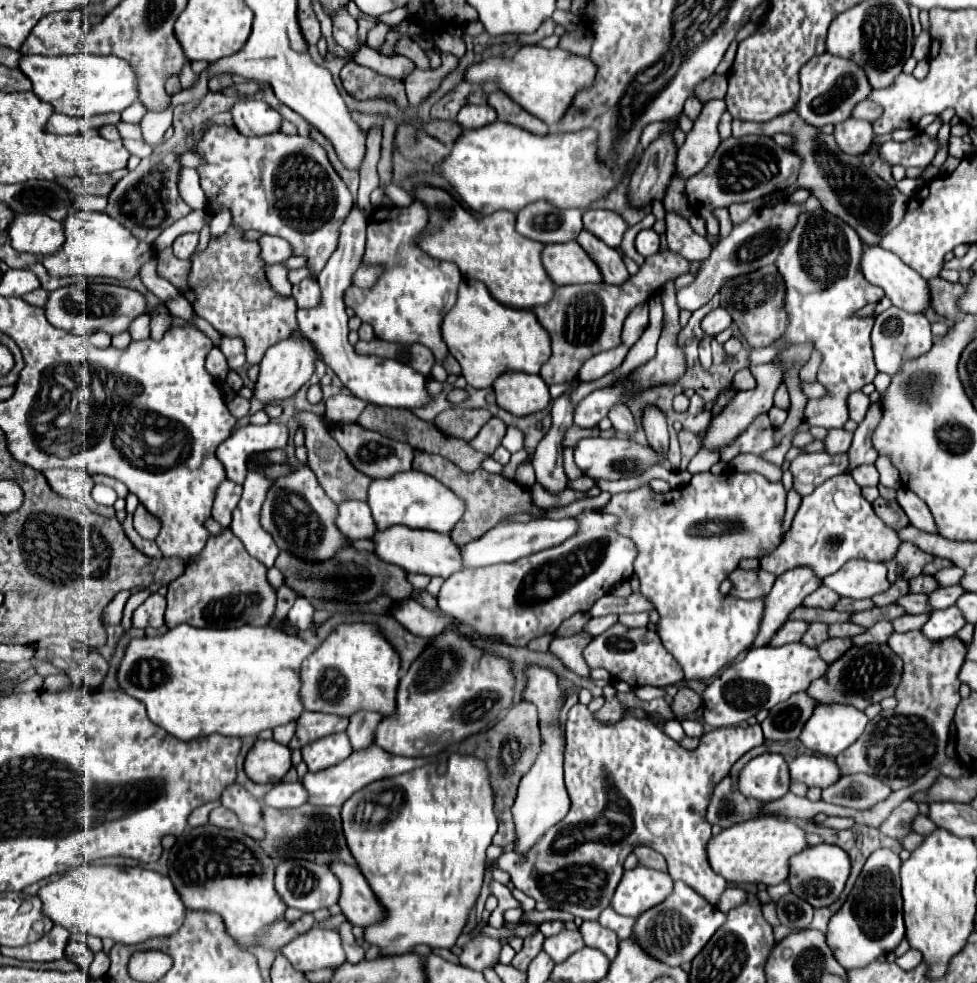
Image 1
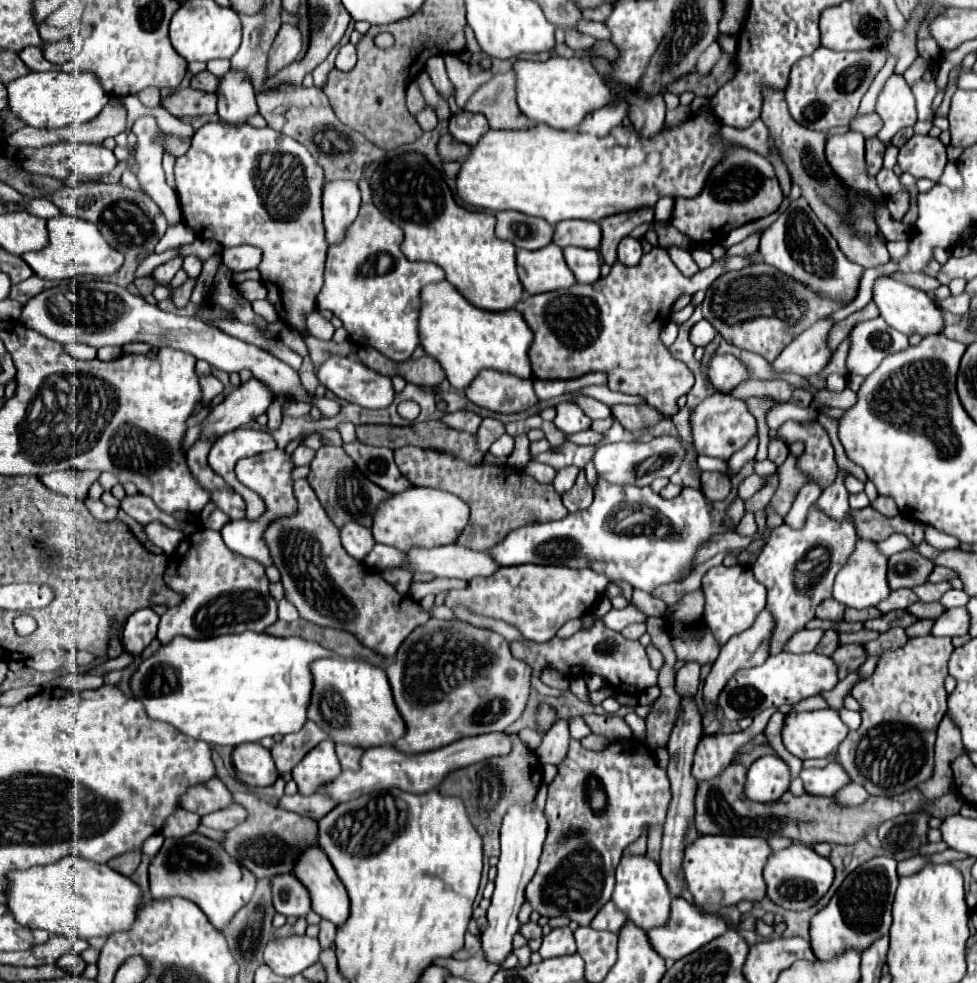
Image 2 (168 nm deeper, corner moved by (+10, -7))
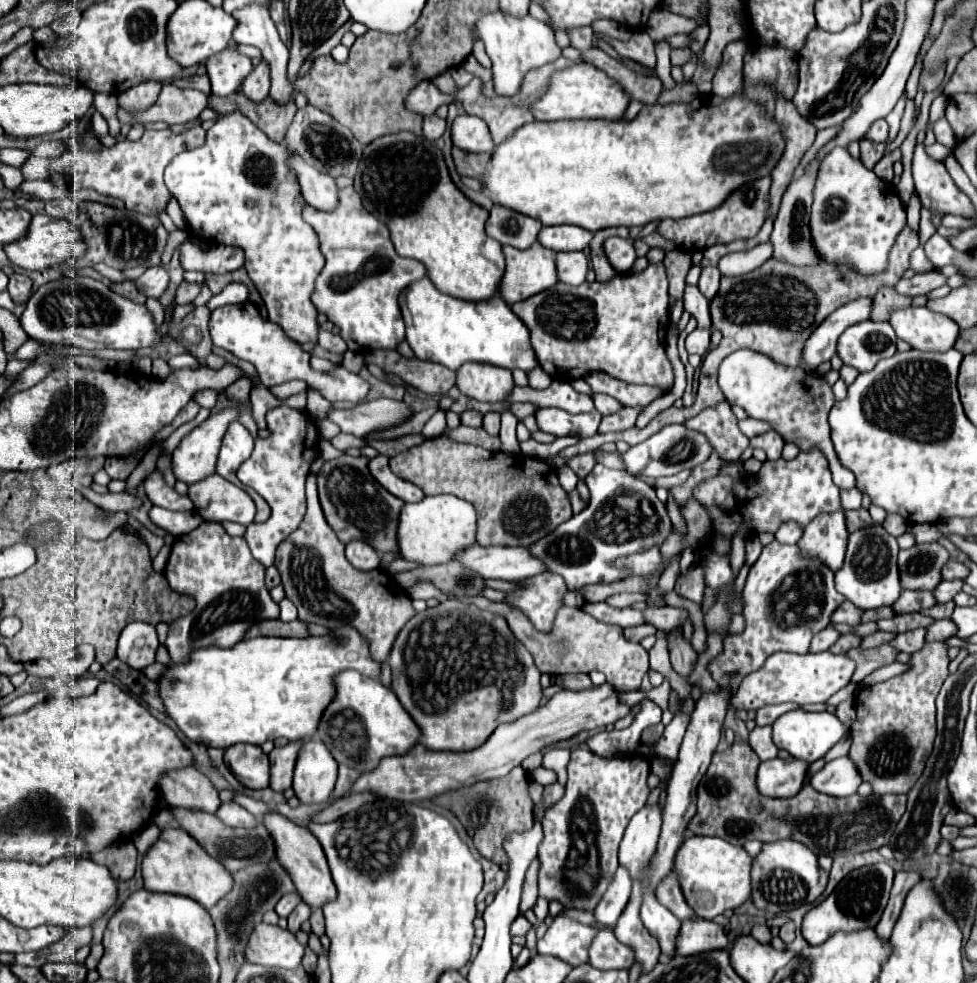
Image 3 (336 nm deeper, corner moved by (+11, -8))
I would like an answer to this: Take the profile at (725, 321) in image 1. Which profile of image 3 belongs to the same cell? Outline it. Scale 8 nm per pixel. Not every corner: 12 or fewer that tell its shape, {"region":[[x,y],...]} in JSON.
{"region":[[695,329],[685,341],[687,353],[709,351],[711,331]]}

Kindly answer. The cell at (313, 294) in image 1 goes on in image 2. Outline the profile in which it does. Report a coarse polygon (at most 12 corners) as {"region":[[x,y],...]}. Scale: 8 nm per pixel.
{"region":[[318,310],[306,314],[306,326],[318,340],[330,340],[334,326]]}

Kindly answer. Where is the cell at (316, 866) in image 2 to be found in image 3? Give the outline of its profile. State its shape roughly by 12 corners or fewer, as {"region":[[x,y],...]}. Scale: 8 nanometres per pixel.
{"region":[[281,813],[263,825],[277,861],[301,899],[323,907],[335,899],[317,837]]}

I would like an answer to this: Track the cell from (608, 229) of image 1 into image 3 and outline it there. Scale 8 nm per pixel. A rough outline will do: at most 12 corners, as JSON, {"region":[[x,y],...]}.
{"region":[[577,225],[543,227],[537,241],[553,251],[583,251],[593,233]]}

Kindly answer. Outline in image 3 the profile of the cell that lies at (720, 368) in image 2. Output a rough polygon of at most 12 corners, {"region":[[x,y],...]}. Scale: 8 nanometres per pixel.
{"region":[[741,349],[723,359],[731,405],[767,421],[801,451],[819,447],[833,483],[839,465],[827,415],[831,385],[801,367]]}

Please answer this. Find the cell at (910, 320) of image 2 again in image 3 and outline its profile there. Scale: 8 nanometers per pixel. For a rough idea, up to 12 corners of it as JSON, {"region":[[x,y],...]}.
{"region":[[927,307],[893,311],[897,337],[919,351],[947,351],[959,325]]}

